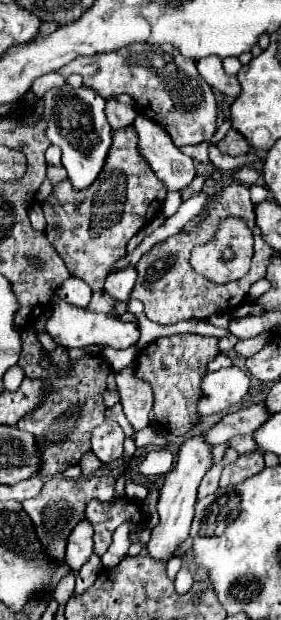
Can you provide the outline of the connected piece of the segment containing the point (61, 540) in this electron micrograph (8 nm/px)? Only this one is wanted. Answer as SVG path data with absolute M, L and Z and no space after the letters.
M80 476L76 480L68 478L50 478L44 482L44 488L40 490L40 496L34 496L32 500L24 500L22 508L30 516L34 524L34 532L44 544L44 552L48 552L50 560L60 560L64 562L64 550L66 550L66 540L72 532L72 528L84 520L84 508L92 498L98 500L114 500L118 496L126 494L116 494L116 478L114 476Z

